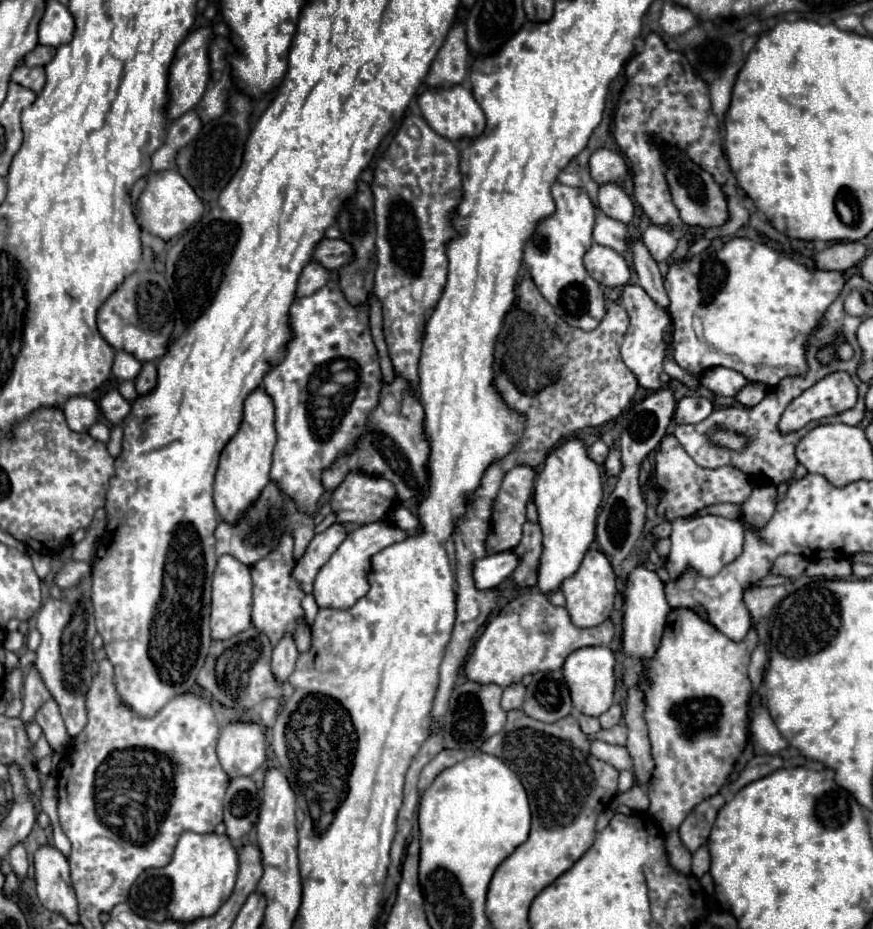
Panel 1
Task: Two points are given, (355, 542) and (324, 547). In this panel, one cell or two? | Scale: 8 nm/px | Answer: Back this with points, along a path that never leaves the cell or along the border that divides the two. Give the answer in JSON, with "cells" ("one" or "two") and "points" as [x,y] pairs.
{"cells":"two","points":[[312,593],[314,581],[320,569],[328,562],[328,559],[334,554],[340,543],[344,541],[347,534]]}

